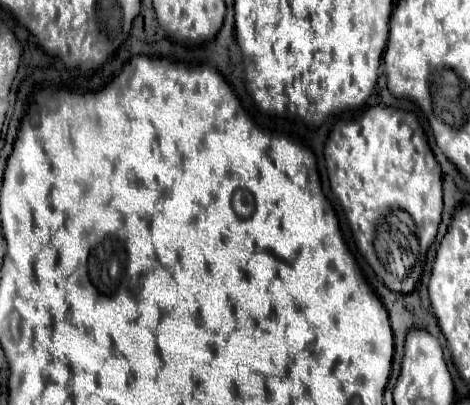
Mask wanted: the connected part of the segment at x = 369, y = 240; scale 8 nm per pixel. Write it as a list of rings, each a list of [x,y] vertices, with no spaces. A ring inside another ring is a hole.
[[[371,106],[363,114],[341,120],[329,134],[329,140],[325,144],[325,162],[327,162],[327,174],[331,182],[331,190],[339,204],[343,206],[343,212],[349,220],[351,232],[355,236],[355,242],[365,256],[365,260],[375,270],[377,278],[385,282],[395,292],[409,294],[415,290],[423,264],[427,248],[433,244],[437,236],[437,228],[441,222],[441,210],[443,210],[443,174],[441,166],[437,164],[427,136],[413,112],[397,110],[393,106]],[[387,248],[411,248],[411,254],[415,254],[415,262],[411,262],[411,270],[399,278],[399,274],[391,274],[387,266],[383,266],[383,258],[379,258],[379,250]]]

